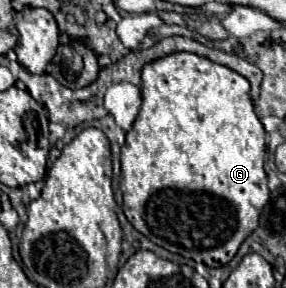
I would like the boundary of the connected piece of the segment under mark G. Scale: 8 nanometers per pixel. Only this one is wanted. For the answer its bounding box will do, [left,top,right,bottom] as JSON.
[119,53,269,267]

